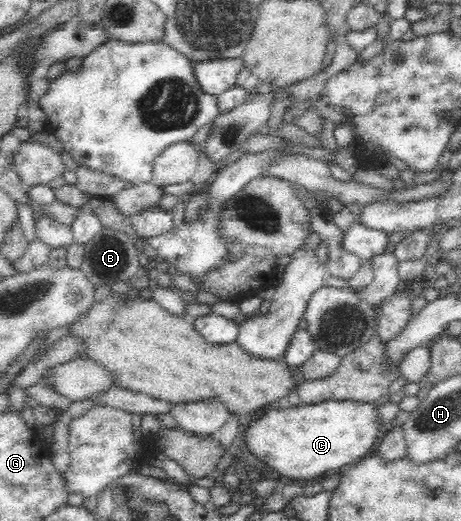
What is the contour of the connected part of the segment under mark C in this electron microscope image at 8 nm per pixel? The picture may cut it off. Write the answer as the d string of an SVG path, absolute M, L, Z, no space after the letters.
M297 400L292 402L292 405L289 407L272 407L270 409L264 410L261 412L261 416L256 417L252 416L250 418L250 423L247 425L244 431L244 443L246 449L250 451L259 461L267 463L271 469L277 471L281 476L291 479L292 481L301 480L313 480L313 477L319 477L326 473L327 476L333 474L327 474L327 471L333 471L333 469L341 469L343 465L347 463L356 463L359 460L365 458L367 455L372 453L373 441L377 439L377 433L379 433L379 420L377 420L377 409L375 409L375 403L380 404L380 402L358 402L358 401L337 401L337 400L327 400L321 403L313 404L302 404Z

